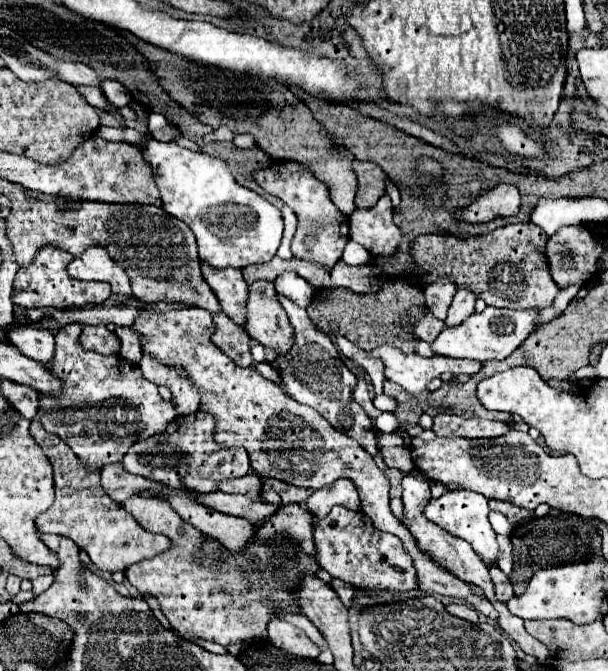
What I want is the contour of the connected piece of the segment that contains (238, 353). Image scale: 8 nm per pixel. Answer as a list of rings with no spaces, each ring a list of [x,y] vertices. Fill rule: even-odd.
[[[224,311],[212,313],[212,321],[216,321],[212,343],[216,343],[216,347],[238,367],[250,367],[254,361],[250,355],[250,337],[244,327],[236,325]]]

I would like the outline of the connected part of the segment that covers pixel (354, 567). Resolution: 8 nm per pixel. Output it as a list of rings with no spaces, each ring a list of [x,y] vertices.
[[[340,505],[332,507],[332,511],[328,513],[326,519],[316,521],[314,523],[314,559],[316,563],[326,569],[332,577],[338,577],[354,587],[362,587],[362,589],[390,589],[390,591],[408,591],[408,589],[416,589],[416,571],[412,565],[412,559],[408,557],[408,553],[402,547],[402,541],[396,535],[384,533],[380,529],[376,529],[372,525],[370,517],[364,517],[362,511],[348,511]]]

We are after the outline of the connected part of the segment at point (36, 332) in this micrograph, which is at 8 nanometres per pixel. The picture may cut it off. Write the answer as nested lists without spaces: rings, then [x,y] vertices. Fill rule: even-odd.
[[[12,327],[6,331],[8,341],[26,357],[50,365],[54,361],[54,335],[48,329],[34,327]]]

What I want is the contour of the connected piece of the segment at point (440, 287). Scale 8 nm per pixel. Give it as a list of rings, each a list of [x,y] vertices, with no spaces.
[[[440,277],[434,283],[424,285],[424,297],[426,297],[426,307],[438,317],[438,319],[446,319],[448,307],[452,303],[456,291],[456,283],[452,277]]]

